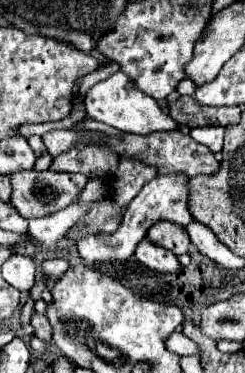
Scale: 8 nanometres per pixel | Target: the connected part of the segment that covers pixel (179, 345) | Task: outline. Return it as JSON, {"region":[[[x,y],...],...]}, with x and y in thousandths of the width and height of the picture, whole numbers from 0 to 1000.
{"region":[[[706,887],[682,909],[673,909],[673,930],[682,941],[706,941],[722,952],[771,952],[771,946],[804,946],[804,925],[788,914],[771,914],[747,893]]]}

